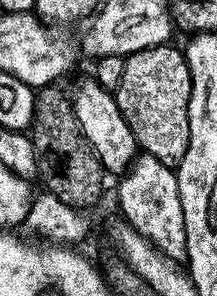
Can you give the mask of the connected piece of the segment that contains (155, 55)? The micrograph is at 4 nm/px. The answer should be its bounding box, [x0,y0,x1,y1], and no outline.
[114,46,192,169]

